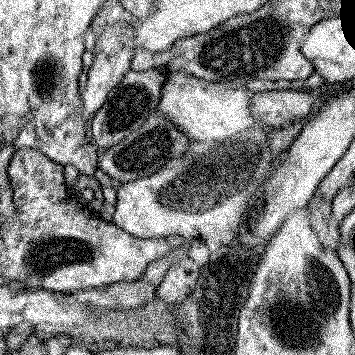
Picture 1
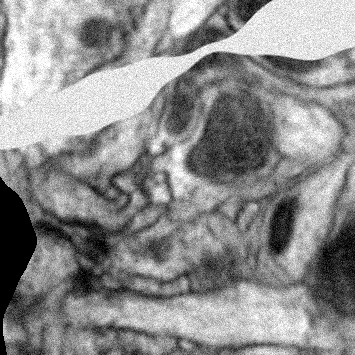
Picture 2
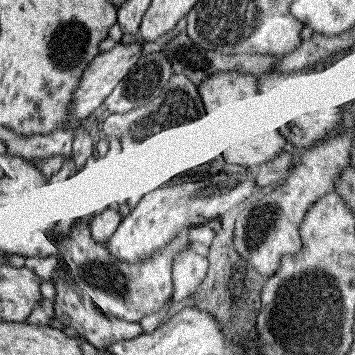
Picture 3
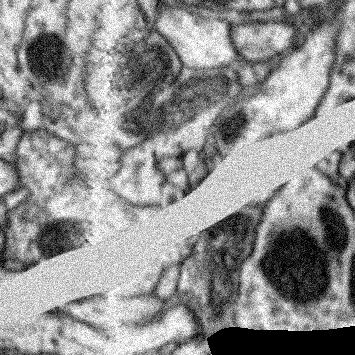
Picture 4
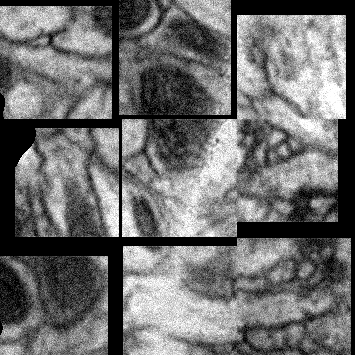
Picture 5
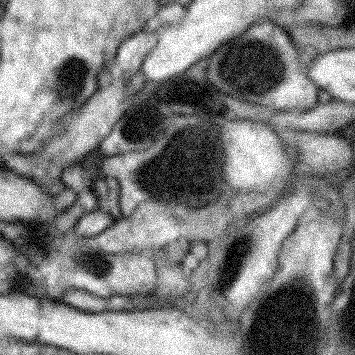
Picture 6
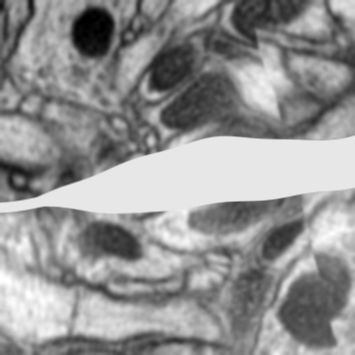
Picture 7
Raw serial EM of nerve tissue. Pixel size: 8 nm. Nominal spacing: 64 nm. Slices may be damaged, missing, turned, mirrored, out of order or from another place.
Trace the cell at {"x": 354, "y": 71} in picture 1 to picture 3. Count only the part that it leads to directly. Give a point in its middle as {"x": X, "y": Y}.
{"x": 332, "y": 6}

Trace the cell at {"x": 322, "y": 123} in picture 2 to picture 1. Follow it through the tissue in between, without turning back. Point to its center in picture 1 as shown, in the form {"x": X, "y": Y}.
{"x": 212, "y": 113}

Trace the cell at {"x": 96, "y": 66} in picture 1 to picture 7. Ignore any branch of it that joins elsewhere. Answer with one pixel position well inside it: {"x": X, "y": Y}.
{"x": 134, "y": 59}

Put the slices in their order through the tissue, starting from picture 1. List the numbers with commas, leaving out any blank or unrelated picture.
1, 4, 7, 3, 6, 2, 5

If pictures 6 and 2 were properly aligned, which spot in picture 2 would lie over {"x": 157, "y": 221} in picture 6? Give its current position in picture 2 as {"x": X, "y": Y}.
{"x": 207, "y": 191}

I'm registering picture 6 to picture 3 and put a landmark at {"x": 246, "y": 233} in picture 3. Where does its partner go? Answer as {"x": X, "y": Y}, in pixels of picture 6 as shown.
{"x": 227, "y": 263}

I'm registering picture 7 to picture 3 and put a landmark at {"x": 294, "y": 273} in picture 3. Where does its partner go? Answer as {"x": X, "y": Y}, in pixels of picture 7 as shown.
{"x": 306, "y": 271}

